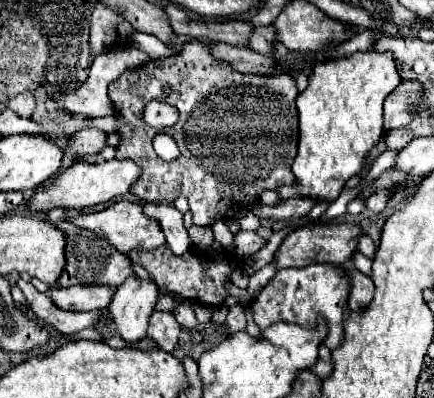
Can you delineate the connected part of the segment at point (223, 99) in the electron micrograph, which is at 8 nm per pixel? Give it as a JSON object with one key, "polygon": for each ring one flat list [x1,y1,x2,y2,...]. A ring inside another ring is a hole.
{"polygon":[[189,41,183,45,181,53,165,59,151,59,145,65,125,71,113,83,109,83,109,97,117,109,117,117,121,117,123,127,119,131,121,145,115,153,115,159,131,159,141,167,141,179,133,183,129,189,131,195,151,201,151,203,173,203,177,197,185,197,189,201,189,209,193,213,195,225,209,225,217,213,223,217,227,209,233,207,249,207,257,201,259,193,265,189,277,189,281,185,295,185,295,175,291,171,291,163,295,159,295,145,299,141,299,125,297,125,297,83,293,75,245,75,231,69,225,61,215,61,207,47,201,41],[163,87,171,87,171,95,163,95],[153,99,165,99,175,105,181,113,179,123,167,127,169,133,179,149,181,155,165,163,153,151,153,137,155,129,143,121,143,109]]}

